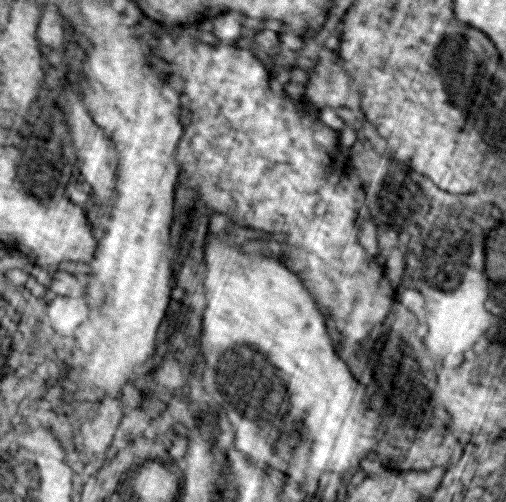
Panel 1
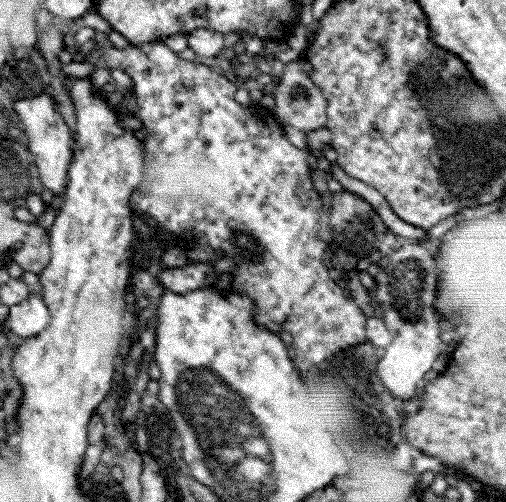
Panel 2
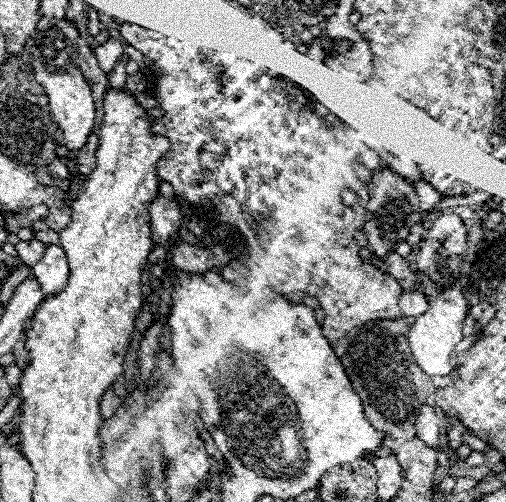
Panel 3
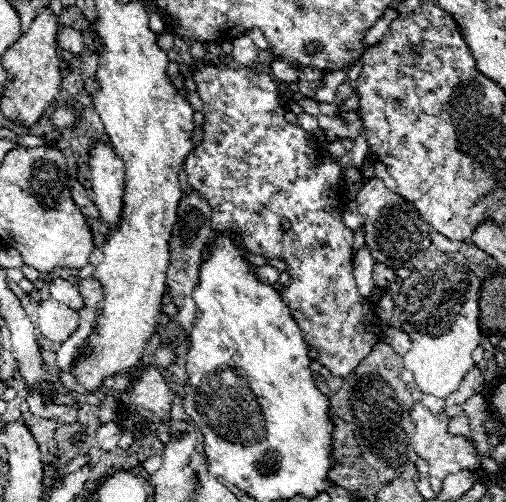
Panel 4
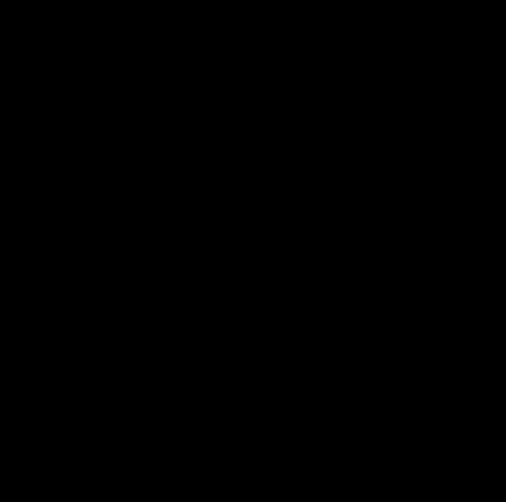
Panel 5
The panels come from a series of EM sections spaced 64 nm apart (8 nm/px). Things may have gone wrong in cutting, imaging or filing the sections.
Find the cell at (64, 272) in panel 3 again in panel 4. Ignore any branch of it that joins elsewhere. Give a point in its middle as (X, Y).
(57, 322)

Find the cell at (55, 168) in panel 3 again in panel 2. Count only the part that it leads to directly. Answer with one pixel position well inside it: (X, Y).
(33, 202)

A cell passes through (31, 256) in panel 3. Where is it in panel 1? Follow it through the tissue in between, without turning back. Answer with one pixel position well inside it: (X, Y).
(65, 285)

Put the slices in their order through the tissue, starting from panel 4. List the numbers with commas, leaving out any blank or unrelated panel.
4, 1, 2, 3

